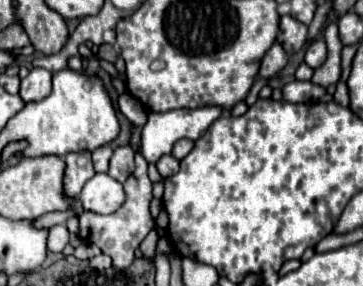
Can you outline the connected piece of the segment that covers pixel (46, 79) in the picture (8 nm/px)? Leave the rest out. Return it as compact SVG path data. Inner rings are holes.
M32 68L30 74L22 78L20 96L24 102L32 102L32 100L46 98L50 90L52 90L52 72L44 68Z

